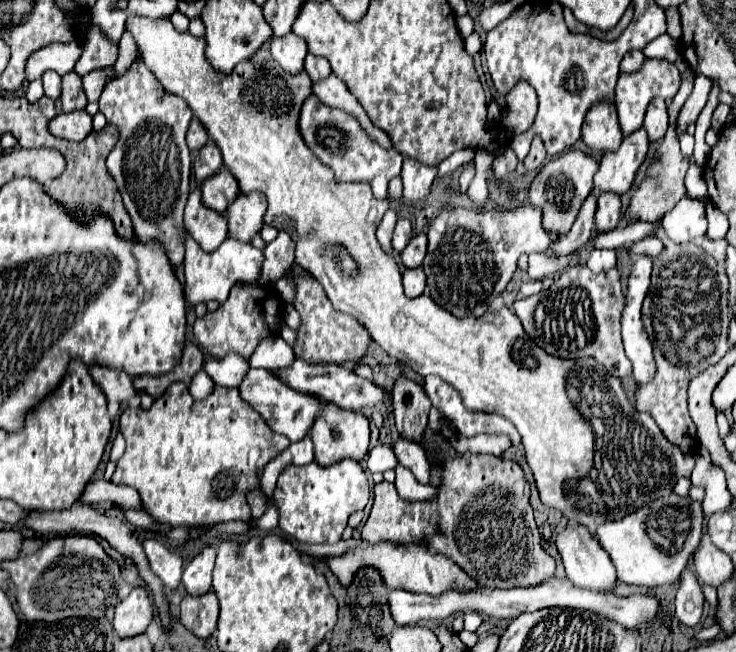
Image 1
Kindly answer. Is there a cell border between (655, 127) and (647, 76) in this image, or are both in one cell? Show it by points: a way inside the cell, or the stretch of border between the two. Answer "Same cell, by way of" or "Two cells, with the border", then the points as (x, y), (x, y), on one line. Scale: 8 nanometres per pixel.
Two cells, with the border (643, 128), (645, 114), (648, 105), (652, 102), (652, 99), (662, 98), (666, 101)

